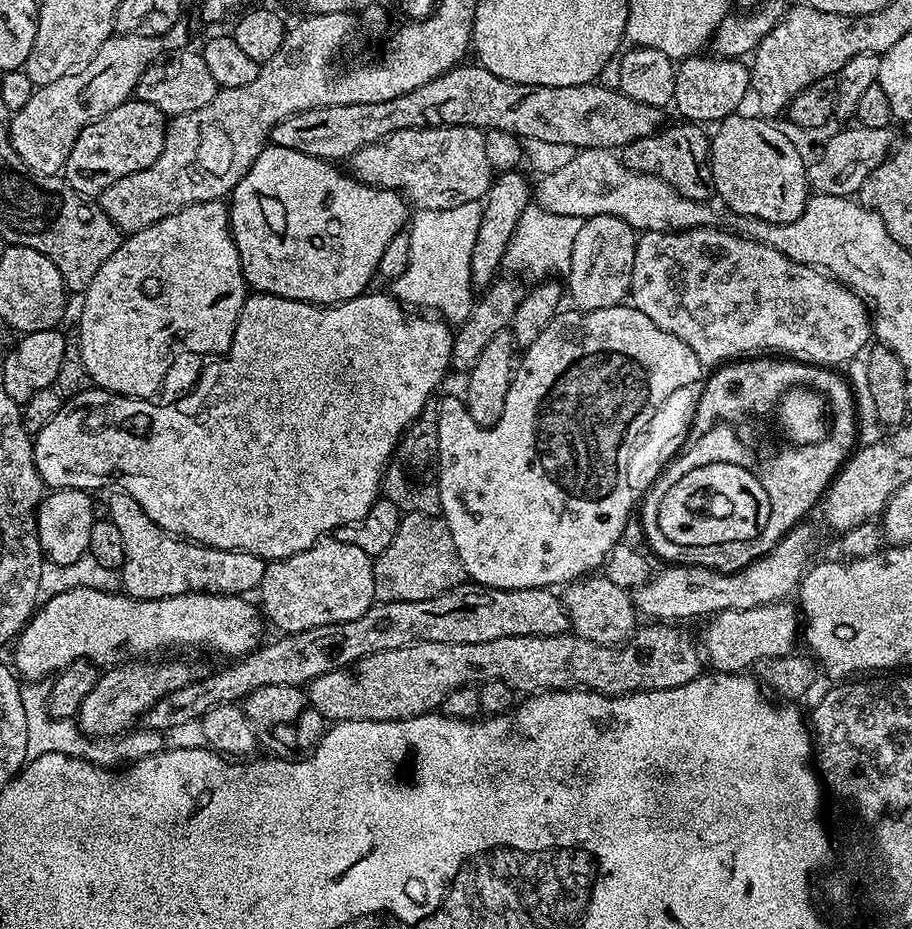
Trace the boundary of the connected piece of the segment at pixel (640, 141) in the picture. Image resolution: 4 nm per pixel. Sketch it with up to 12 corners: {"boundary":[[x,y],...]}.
{"boundary":[[679,122],[630,142],[630,170],[711,201],[709,137]]}

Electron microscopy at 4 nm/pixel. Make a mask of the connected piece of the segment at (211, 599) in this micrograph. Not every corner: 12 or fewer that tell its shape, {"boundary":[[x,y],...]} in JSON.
{"boundary":[[68,586],[14,641],[40,682],[75,660],[119,666],[163,648],[239,658],[266,620],[251,599],[136,600]]}

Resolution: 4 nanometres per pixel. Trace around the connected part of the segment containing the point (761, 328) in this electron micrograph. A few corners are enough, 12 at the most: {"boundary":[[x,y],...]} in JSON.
{"boundary":[[717,226],[637,239],[631,307],[701,365],[841,366],[870,309]]}

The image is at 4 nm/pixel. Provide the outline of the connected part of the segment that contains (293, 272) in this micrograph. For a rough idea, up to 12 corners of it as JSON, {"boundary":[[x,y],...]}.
{"boundary":[[269,143],[230,193],[244,283],[369,291],[410,205]]}

